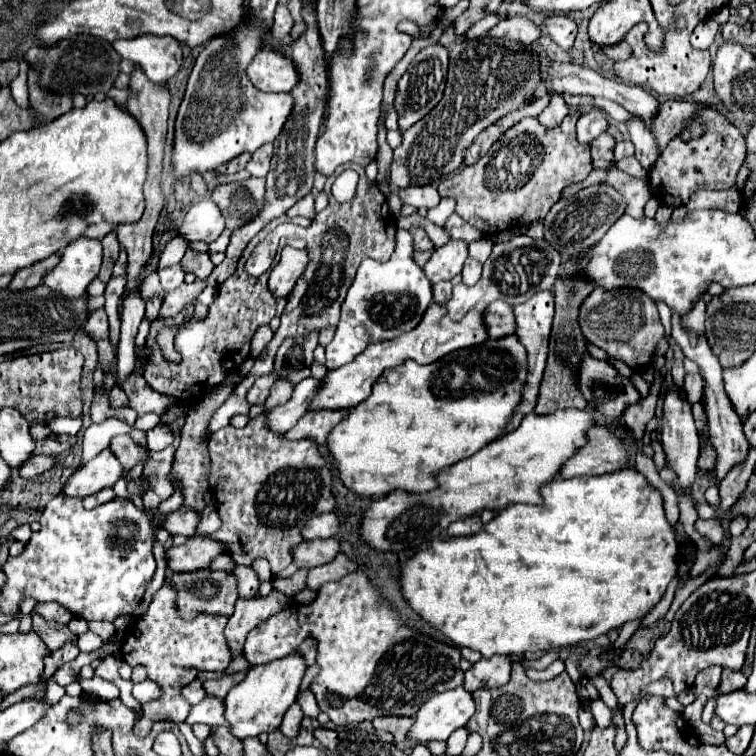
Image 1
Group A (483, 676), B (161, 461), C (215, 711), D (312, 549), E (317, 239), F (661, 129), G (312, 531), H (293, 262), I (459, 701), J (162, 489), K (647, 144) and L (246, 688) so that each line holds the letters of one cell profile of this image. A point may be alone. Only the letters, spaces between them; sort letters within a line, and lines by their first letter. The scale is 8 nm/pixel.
A
B J
C
D
E
F
G
H
I
K
L

